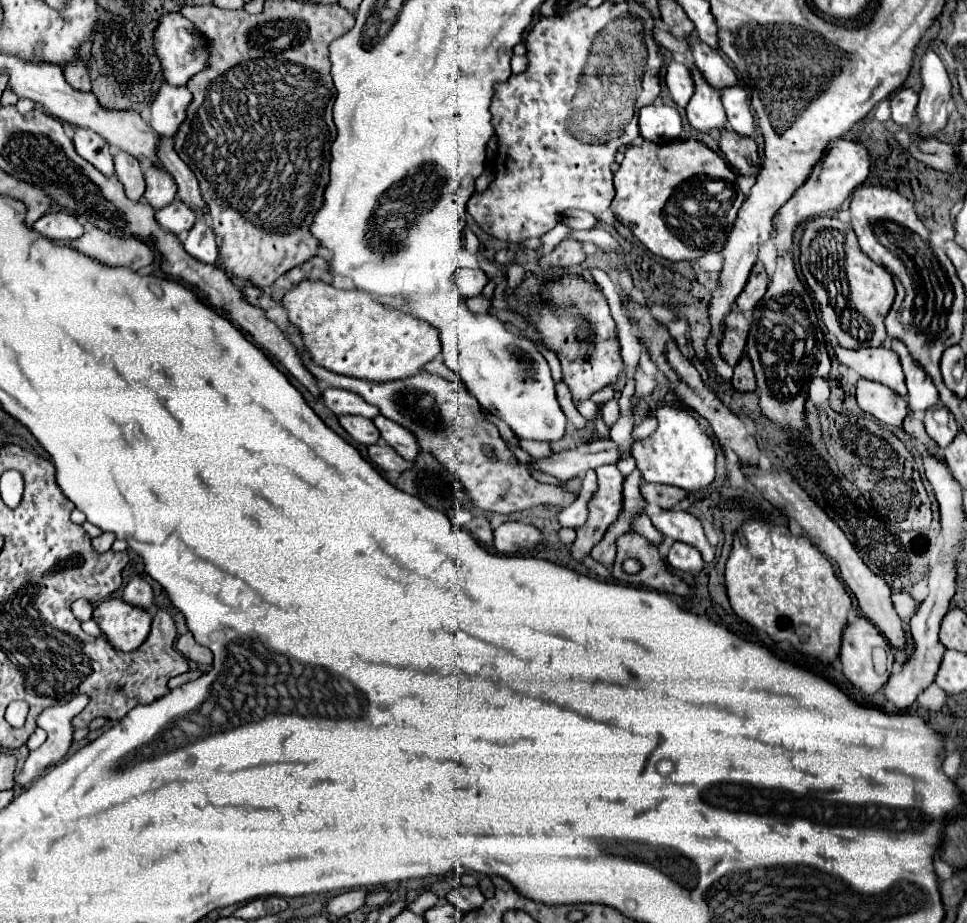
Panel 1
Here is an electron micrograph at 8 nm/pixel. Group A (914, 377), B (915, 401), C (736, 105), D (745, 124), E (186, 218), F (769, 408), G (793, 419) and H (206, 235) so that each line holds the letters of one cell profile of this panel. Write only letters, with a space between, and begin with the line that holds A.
A B
C D
E
F G
H

